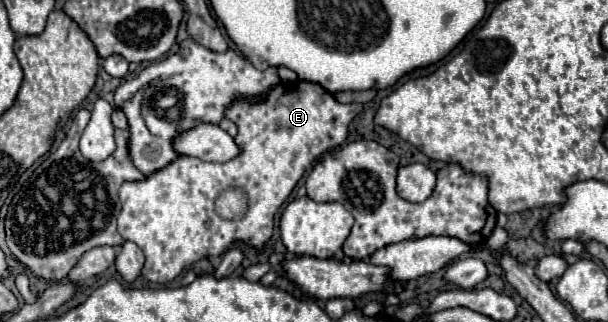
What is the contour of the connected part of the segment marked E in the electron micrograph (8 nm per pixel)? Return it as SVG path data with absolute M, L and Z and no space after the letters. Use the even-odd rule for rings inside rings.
M300 80L280 82L268 98L238 98L228 110L226 118L238 126L236 144L242 148L238 158L212 164L178 156L172 164L148 178L122 184L118 234L142 248L146 256L142 276L154 284L166 284L194 262L222 256L244 242L262 252L272 238L278 208L290 196L306 168L346 140L348 124L358 112L362 112L362 104L340 104L320 84ZM230 188L240 188L248 196L248 210L238 220L226 220L214 208L216 198Z

